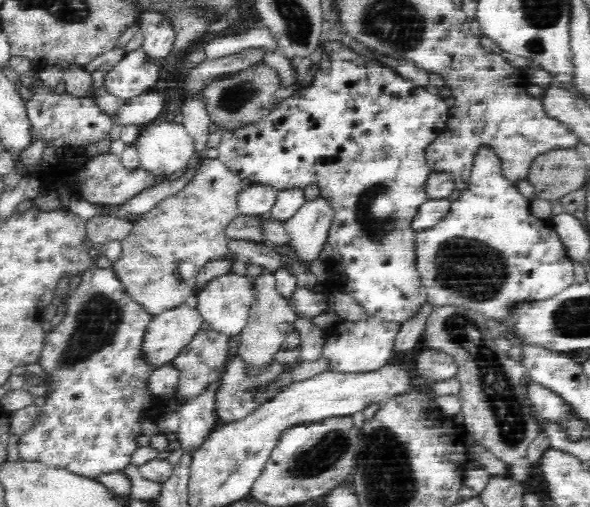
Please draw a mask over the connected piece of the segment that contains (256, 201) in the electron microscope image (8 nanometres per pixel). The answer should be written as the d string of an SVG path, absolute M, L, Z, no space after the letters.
M246 184L237 195L237 208L240 215L249 217L270 213L276 201L277 190L261 184Z

